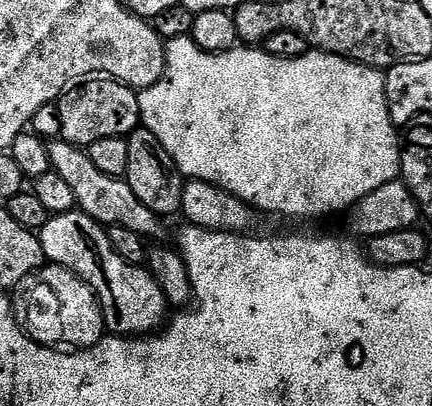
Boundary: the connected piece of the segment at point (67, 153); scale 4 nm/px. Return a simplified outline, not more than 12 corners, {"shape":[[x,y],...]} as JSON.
{"shape":[[51,139],[54,176],[104,227],[144,239],[164,222],[127,180],[97,171],[78,145]]}

